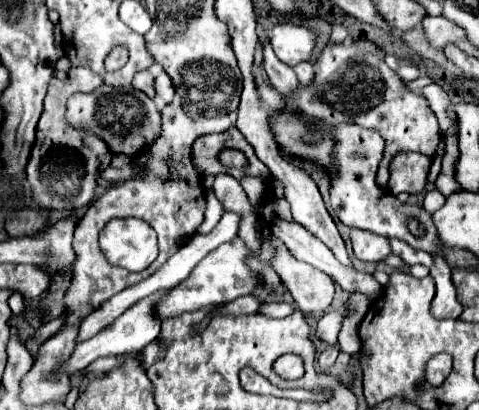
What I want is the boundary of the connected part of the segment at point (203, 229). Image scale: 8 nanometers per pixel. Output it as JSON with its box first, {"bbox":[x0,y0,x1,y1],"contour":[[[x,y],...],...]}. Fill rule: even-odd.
{"bbox":[196,191,224,235],"contour":[[[212,191],[206,196],[206,206],[204,221],[196,230],[196,233],[203,235],[209,234],[213,230],[224,213],[221,203]]]}

